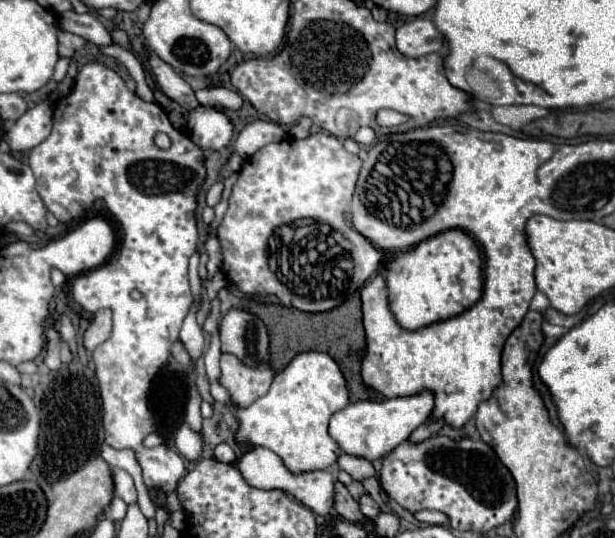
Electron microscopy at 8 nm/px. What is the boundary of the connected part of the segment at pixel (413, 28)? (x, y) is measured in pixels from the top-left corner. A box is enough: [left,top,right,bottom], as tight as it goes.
[397,17,447,57]

